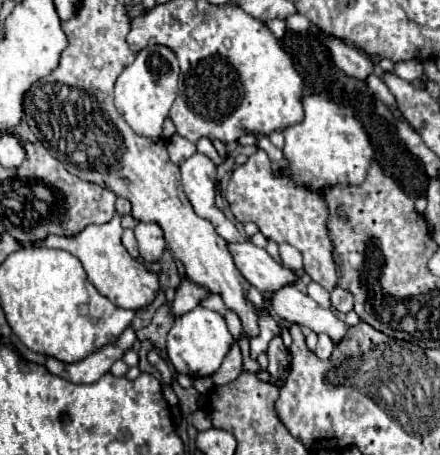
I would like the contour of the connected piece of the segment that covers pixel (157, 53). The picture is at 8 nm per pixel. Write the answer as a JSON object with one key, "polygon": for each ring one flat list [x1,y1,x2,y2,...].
{"polygon":[[152,45,142,49,136,55,136,61,128,65,118,81,116,81,116,109,126,119,126,123,142,137,160,137,162,135,162,123,168,117,168,111,176,99,178,91,178,59,176,55,162,45]]}

